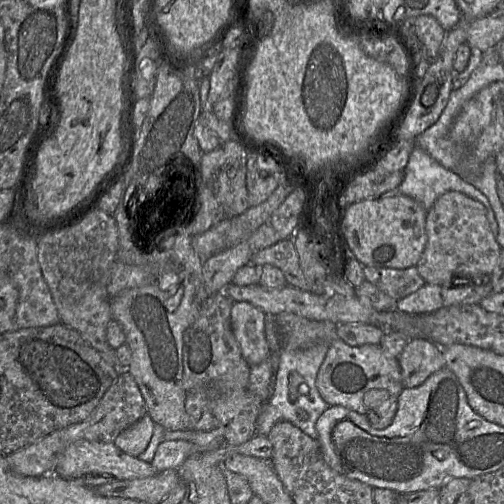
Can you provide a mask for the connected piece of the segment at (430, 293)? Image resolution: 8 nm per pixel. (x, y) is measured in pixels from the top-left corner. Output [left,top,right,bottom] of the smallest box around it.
[396,284,444,314]

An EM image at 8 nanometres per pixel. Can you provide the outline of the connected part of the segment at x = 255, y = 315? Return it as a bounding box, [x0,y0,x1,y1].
[231,302,270,366]

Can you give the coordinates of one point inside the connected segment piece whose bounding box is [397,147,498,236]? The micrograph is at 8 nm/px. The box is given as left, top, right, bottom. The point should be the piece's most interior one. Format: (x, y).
(425, 180)

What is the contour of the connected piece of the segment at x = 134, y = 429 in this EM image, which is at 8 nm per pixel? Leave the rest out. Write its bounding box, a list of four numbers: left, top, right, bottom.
[113,414,154,457]

